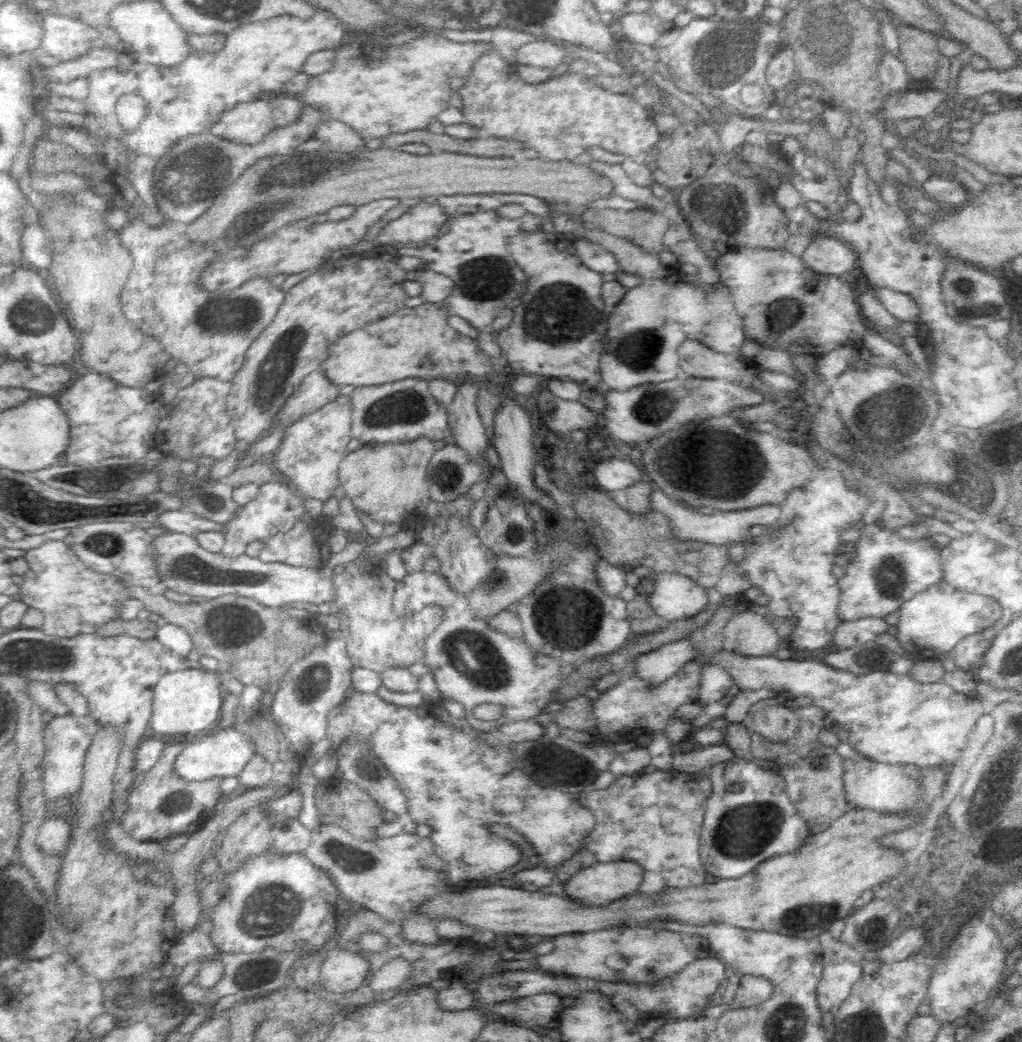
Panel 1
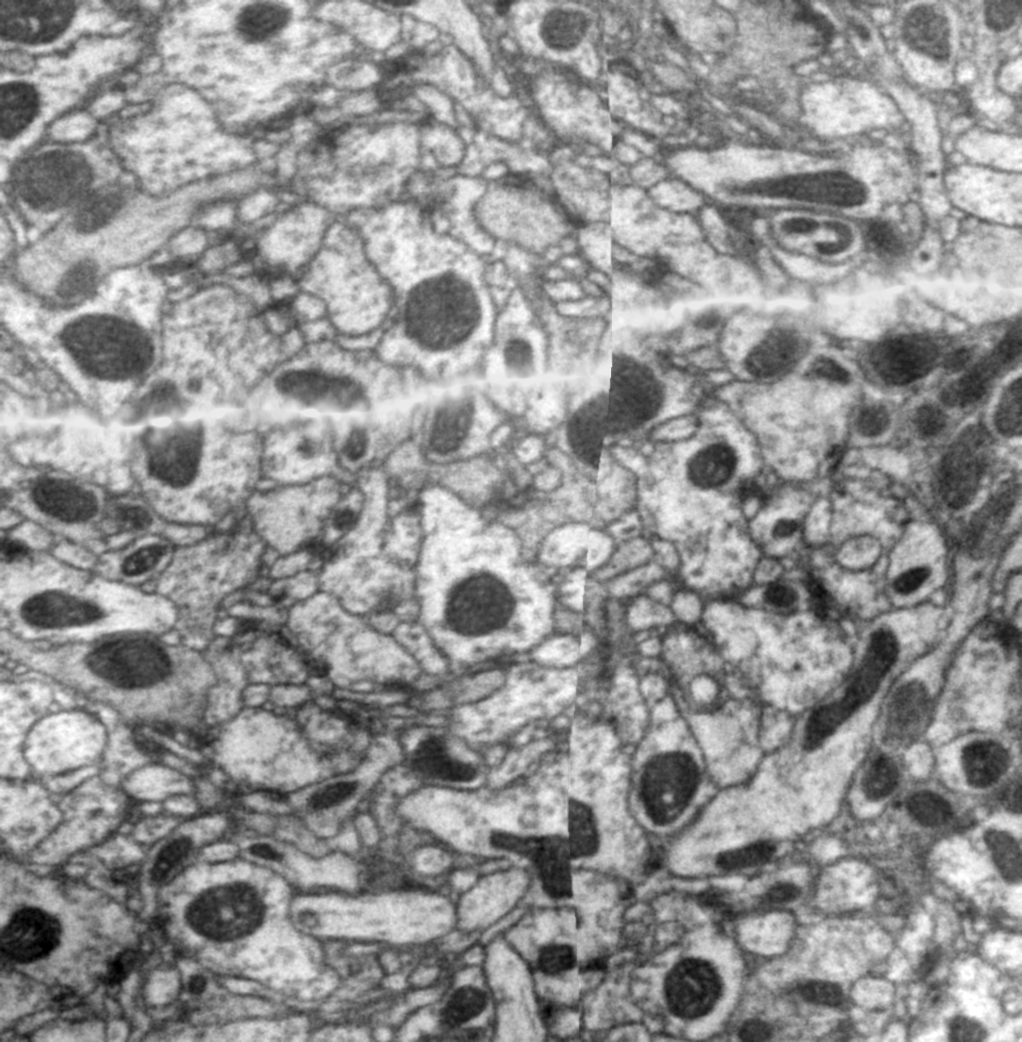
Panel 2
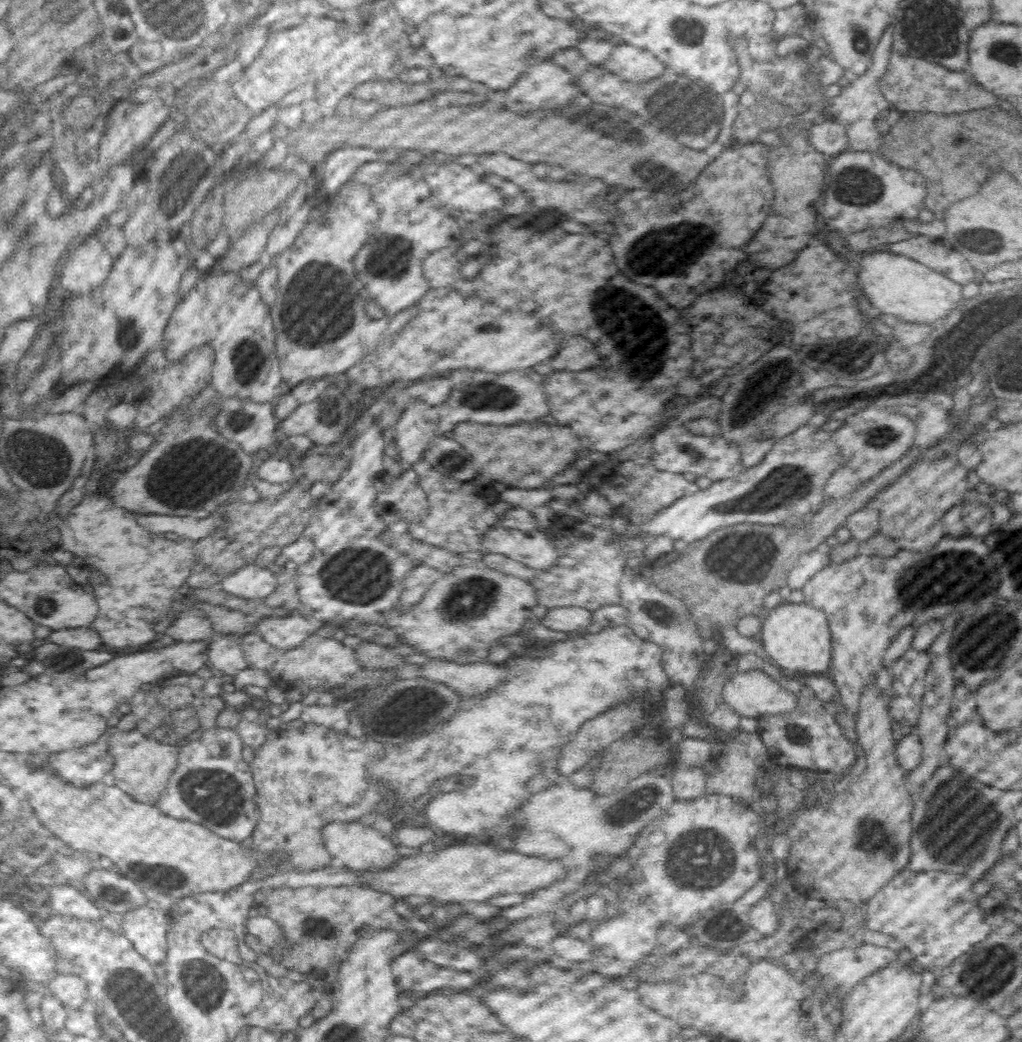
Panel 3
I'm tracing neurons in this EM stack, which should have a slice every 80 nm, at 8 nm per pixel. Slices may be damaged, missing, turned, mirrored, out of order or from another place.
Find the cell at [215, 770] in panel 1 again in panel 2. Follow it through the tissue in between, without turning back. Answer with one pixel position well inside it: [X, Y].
[159, 784]

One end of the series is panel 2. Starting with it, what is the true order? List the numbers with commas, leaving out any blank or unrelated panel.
2, 3, 1

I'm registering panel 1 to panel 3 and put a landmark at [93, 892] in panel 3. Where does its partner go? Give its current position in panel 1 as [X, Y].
[887, 928]

